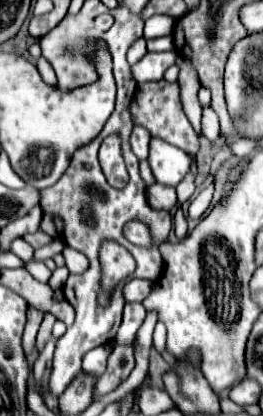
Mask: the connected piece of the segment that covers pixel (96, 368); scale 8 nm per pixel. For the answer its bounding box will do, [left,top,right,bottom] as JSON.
[82,344,112,377]

